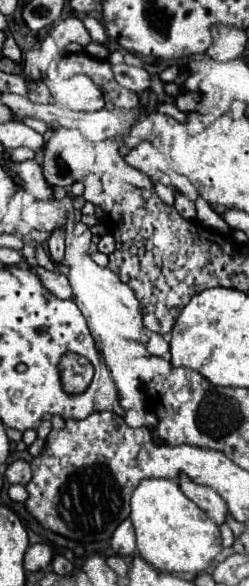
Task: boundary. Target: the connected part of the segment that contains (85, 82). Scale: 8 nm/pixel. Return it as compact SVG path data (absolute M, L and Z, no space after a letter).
M73 76L69 80L45 80L53 98L69 110L97 112L105 108L101 88L87 76Z

